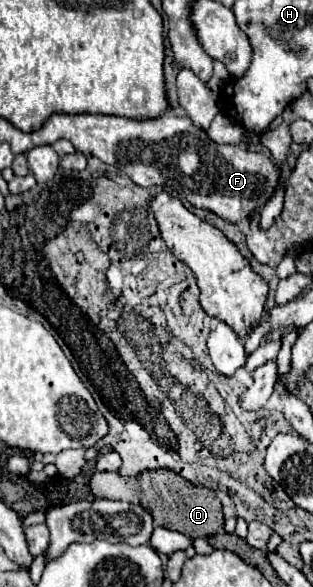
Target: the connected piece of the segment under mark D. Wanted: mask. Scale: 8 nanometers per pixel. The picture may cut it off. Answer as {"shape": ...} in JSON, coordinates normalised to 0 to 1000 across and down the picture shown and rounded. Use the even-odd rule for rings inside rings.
{"shape":[[[505,799],[505,802],[460,802],[441,813],[383,813],[377,806],[319,806],[307,802],[288,813],[288,836],[300,847],[332,847],[332,850],[377,850],[377,853],[409,853],[428,860],[454,860],[486,881],[492,891],[569,908],[588,908],[607,918],[633,915],[671,915],[690,908],[716,905],[716,877],[709,877],[709,860],[677,833],[658,830],[620,830],[575,809]]]}

